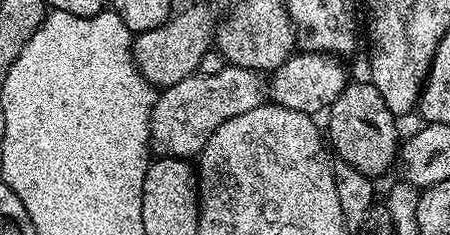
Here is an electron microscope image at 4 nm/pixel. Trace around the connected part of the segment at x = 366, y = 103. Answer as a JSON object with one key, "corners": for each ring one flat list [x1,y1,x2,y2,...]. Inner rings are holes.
{"corners":[[352,80,332,103,326,117,325,133,330,148,339,152,338,160,349,163,349,167,357,167,357,171,372,179,379,179,391,164,396,164,401,148,401,136,399,137,399,129,395,126,398,125,397,119,389,111,389,107,385,107,381,91,377,91,370,80]]}

